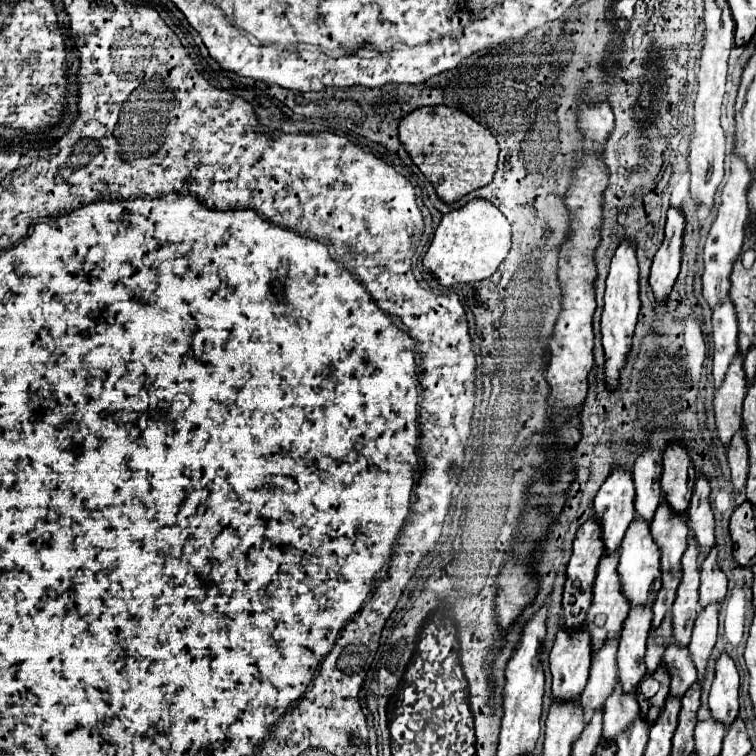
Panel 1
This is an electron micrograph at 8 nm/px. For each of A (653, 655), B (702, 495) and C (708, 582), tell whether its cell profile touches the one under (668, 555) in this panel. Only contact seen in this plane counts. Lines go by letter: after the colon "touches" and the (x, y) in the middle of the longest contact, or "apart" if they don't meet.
A: touches (661, 620)
B: touches (687, 521)
C: apart

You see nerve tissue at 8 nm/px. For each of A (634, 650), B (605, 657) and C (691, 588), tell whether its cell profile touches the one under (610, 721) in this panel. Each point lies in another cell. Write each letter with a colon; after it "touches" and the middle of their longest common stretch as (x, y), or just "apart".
A: touches (623, 690)
B: touches (609, 694)
C: apart

